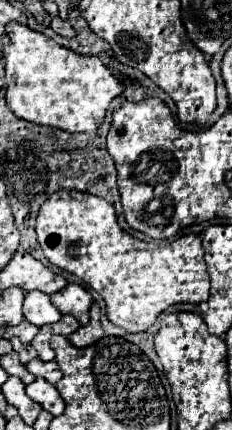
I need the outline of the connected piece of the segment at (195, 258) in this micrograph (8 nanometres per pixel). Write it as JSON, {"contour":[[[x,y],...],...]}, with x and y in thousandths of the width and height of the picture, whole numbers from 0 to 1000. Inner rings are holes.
{"contour":[[[341,442],[237,447],[177,474],[159,558],[228,619],[323,637],[444,688],[470,749],[547,772],[625,772],[737,707],[901,698],[901,637],[849,544],[806,544],[703,572],[625,572],[513,530],[487,474],[401,451]]]}

